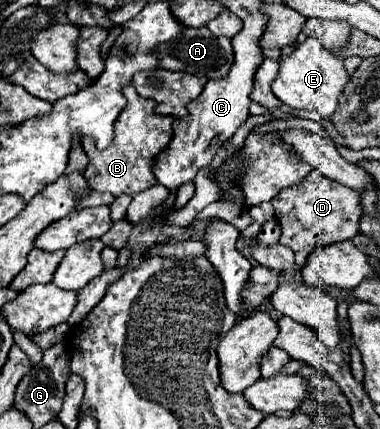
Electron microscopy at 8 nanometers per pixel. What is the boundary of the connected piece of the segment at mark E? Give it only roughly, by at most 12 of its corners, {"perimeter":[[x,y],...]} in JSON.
{"perimeter":[[307,37],[271,87],[295,111],[335,113],[349,83],[341,57]]}

